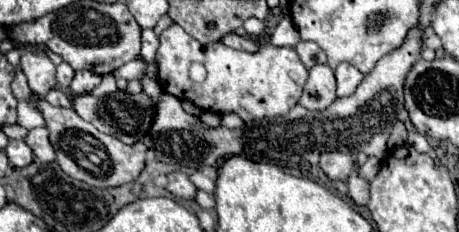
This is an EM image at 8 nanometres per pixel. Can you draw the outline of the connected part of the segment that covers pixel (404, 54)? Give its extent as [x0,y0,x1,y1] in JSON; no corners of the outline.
[142,26,424,170]

